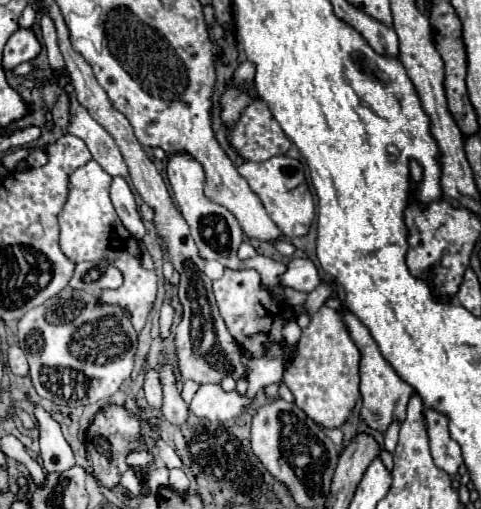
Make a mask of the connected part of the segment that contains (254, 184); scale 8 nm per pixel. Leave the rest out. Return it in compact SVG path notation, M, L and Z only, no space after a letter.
M277 155L261 163L251 163L245 161L239 167L239 173L247 179L249 187L259 195L267 215L277 223L277 227L287 235L287 237L301 237L309 233L309 227L315 219L315 203L311 197L311 191L305 181L303 165L297 159L291 159L287 155Z

